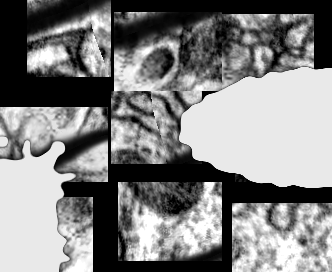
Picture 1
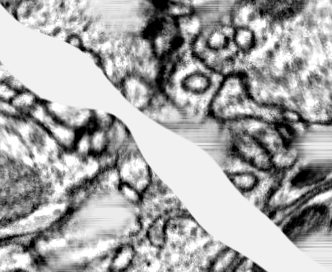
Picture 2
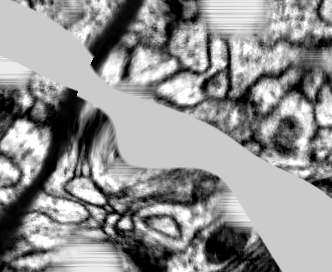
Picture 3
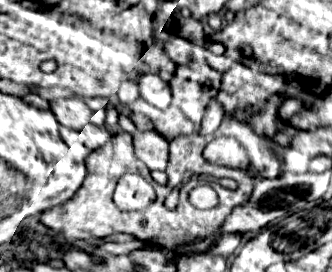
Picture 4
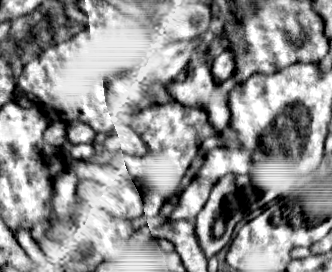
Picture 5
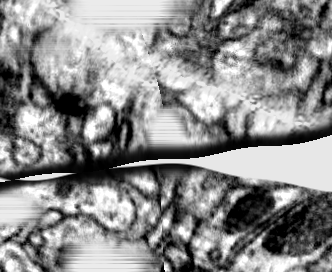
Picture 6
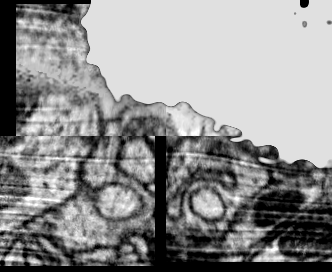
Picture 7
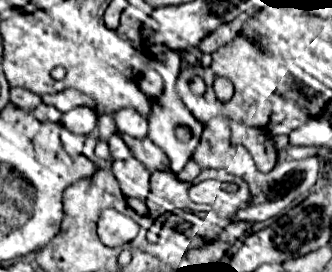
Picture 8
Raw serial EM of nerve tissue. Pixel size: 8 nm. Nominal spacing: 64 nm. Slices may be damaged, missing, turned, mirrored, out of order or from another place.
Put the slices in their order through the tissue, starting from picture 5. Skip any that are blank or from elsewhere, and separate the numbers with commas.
5, 6, 3, 7, 4, 8, 2, 1

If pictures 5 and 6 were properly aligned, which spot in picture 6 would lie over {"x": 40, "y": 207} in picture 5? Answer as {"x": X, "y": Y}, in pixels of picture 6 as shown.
{"x": 43, "y": 197}

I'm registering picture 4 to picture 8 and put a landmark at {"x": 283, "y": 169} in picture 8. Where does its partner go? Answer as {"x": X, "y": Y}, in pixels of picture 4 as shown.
{"x": 293, "y": 178}

